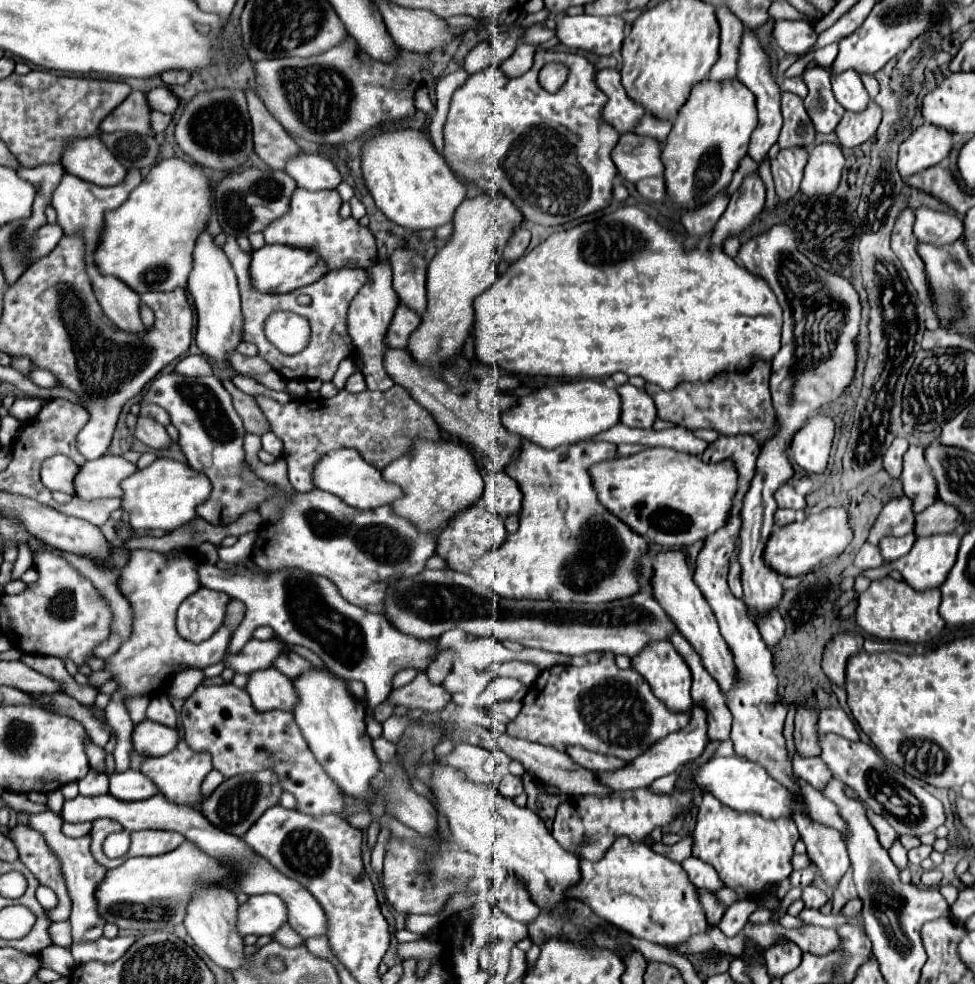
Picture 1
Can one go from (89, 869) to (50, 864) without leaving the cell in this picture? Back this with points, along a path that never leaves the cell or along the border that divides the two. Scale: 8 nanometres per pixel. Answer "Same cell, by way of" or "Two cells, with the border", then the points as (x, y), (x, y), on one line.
Two cells, with the border (29, 826), (39, 831), (46, 838), (48, 845), (61, 861), (68, 893), (72, 900), (69, 920)

